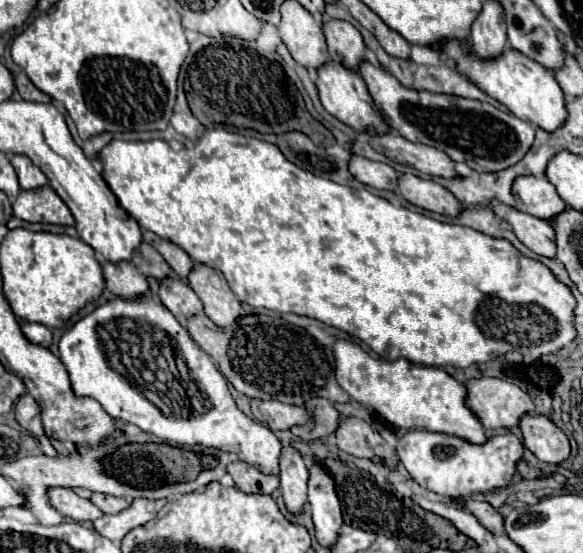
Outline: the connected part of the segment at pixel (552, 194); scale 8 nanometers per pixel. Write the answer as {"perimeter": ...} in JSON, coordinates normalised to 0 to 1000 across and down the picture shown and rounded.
{"perimeter":[[[890,316],[880,324],[877,349],[887,360],[887,374],[897,385],[907,385],[925,396],[945,396],[952,385],[962,385],[973,371],[955,353],[952,338],[935,320]]]}

